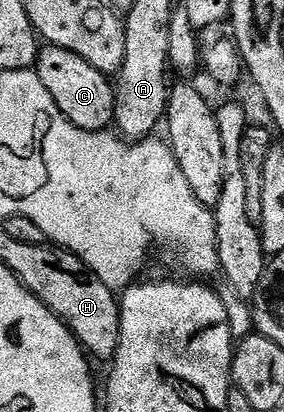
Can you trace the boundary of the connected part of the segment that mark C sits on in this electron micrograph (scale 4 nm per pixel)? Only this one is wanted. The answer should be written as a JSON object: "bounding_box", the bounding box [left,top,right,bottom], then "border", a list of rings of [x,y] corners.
{"bounding_box":[37,44,115,133],"border":[[[47,44],[39,52],[37,69],[39,83],[46,88],[47,95],[54,100],[53,108],[63,113],[71,126],[89,133],[100,133],[114,125],[115,86],[107,74],[96,71],[96,67],[88,63],[88,59],[80,59],[80,55],[72,51],[64,51],[64,47]]]}

